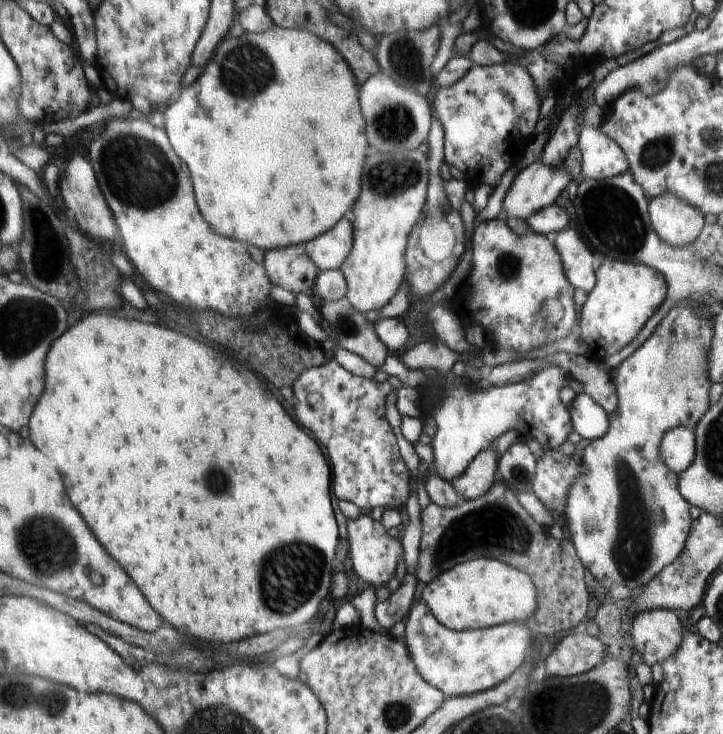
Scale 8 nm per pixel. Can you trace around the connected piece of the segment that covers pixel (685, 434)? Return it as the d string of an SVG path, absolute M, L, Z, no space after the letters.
M678 426L664 434L660 442L660 460L676 475L692 465L695 454L695 435L690 427Z

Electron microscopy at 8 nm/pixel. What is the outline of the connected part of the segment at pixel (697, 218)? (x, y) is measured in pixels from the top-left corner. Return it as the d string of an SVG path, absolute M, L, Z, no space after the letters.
M664 194L649 199L649 218L652 230L660 240L670 246L693 246L707 217L694 206L682 202L674 194Z

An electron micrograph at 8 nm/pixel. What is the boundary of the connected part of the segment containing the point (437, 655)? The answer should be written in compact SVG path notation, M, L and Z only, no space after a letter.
M416 602L406 619L402 639L420 676L438 688L446 699L472 696L508 680L522 665L527 665L534 634L522 622L486 629L454 631L443 626L424 602Z

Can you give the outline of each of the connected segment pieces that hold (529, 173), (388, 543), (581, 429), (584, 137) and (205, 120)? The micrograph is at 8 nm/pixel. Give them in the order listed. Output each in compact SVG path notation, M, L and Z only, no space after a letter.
M537 160L534 164L530 164L527 168L524 168L522 172L516 175L514 181L506 196L504 196L504 202L502 202L501 216L504 218L520 218L520 220L526 220L528 216L532 216L544 208L549 208L555 205L558 197L562 192L567 190L569 183L572 181L572 174L568 174L565 166L552 168L548 164L544 164L543 161Z
M363 512L356 520L348 519L348 538L350 549L347 556L350 557L356 574L369 586L378 586L378 584L386 586L395 576L399 560L404 558L401 538L391 537L382 523L373 520L367 512Z
M576 393L576 398L568 404L567 408L572 429L582 437L583 442L602 438L608 432L609 416L594 398Z
M581 126L577 144L580 148L583 177L608 179L629 171L624 150L598 127Z
M272 24L272 28L264 32L246 32L240 38L226 36L218 44L218 48L201 76L196 80L191 80L191 83L181 90L180 98L170 104L164 112L163 130L170 140L170 146L188 164L192 178L196 180L194 194L196 194L198 208L204 214L206 222L222 236L228 236L232 240L242 240L246 244L254 244L261 250L268 251L291 245L305 245L337 226L345 216L349 216L360 195L360 176L362 176L362 166L364 166L364 158L368 150L366 124L364 124L364 118L360 114L360 104L358 104L358 88L344 58L328 42L320 40L318 36L303 29L287 29Z

